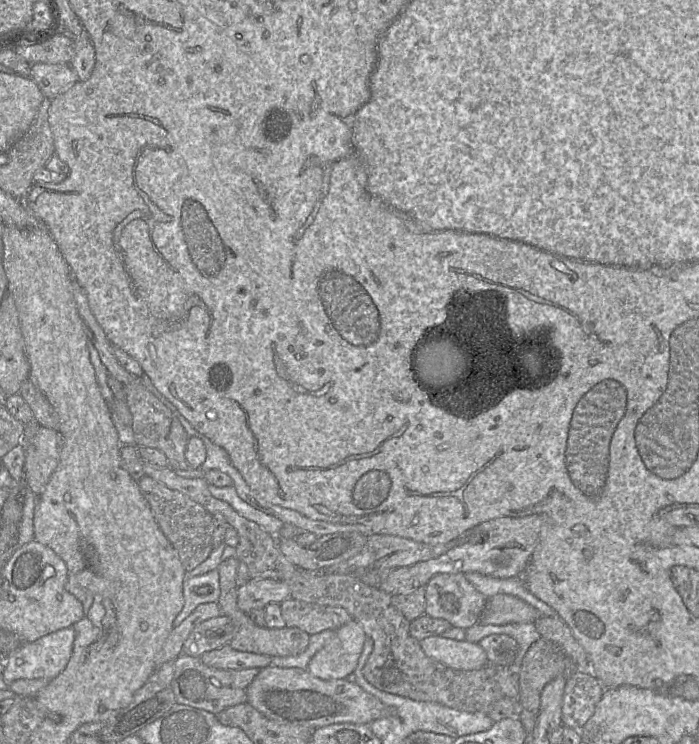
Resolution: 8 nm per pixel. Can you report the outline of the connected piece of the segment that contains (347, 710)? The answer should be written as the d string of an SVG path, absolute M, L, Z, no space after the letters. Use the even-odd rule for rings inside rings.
M268 666L247 687L247 702L263 715L282 724L320 728L337 723L369 724L389 715L388 707L344 679L322 680L306 669Z

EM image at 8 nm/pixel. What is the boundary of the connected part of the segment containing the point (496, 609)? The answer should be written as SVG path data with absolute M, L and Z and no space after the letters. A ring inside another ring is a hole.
M497 594L487 598L479 623L504 625L511 623L534 623L539 612L514 595Z

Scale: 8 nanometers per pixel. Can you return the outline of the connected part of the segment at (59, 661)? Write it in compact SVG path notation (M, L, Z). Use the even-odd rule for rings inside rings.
M68 627L34 642L25 642L5 660L4 682L9 686L19 679L54 679L67 666L74 640L75 631Z

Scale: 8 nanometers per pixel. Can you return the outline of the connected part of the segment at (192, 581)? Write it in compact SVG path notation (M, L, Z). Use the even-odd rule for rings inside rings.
M217 569L199 576L186 577L183 582L184 606L173 621L173 627L181 624L197 606L217 602L219 595L220 584Z

